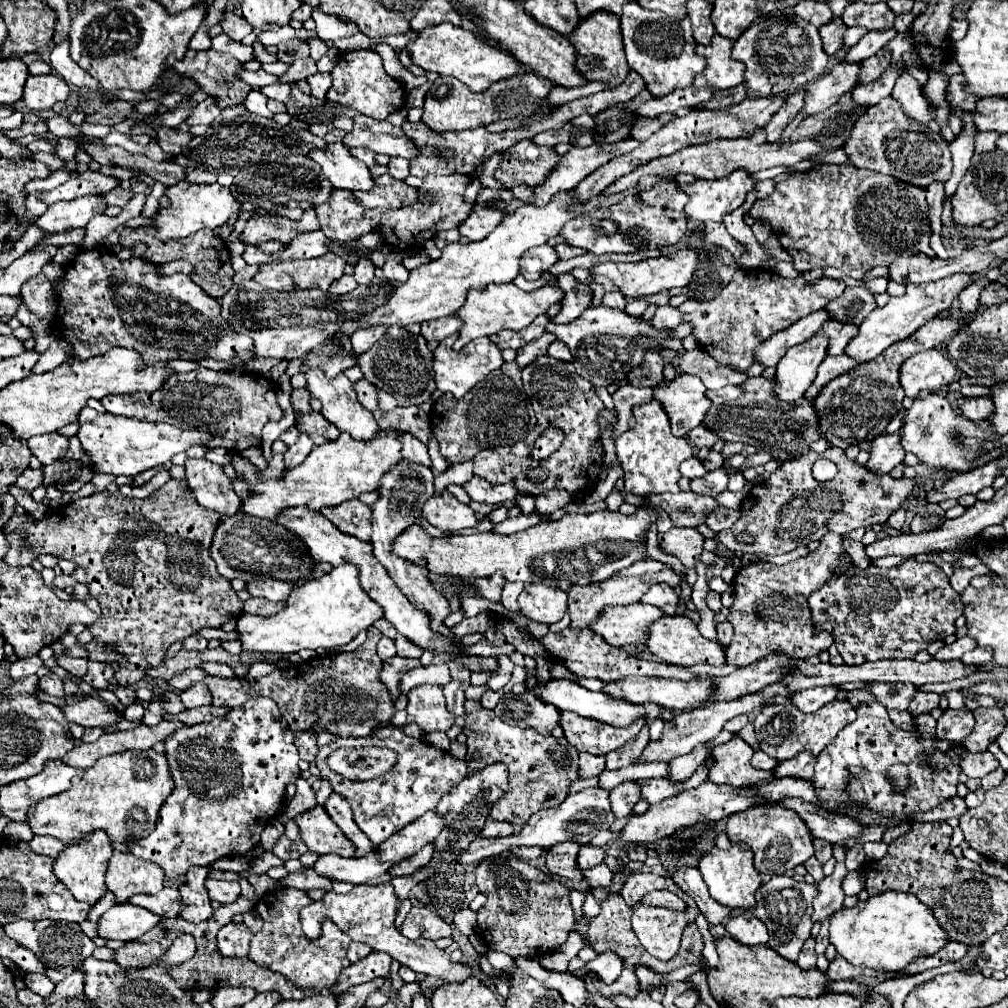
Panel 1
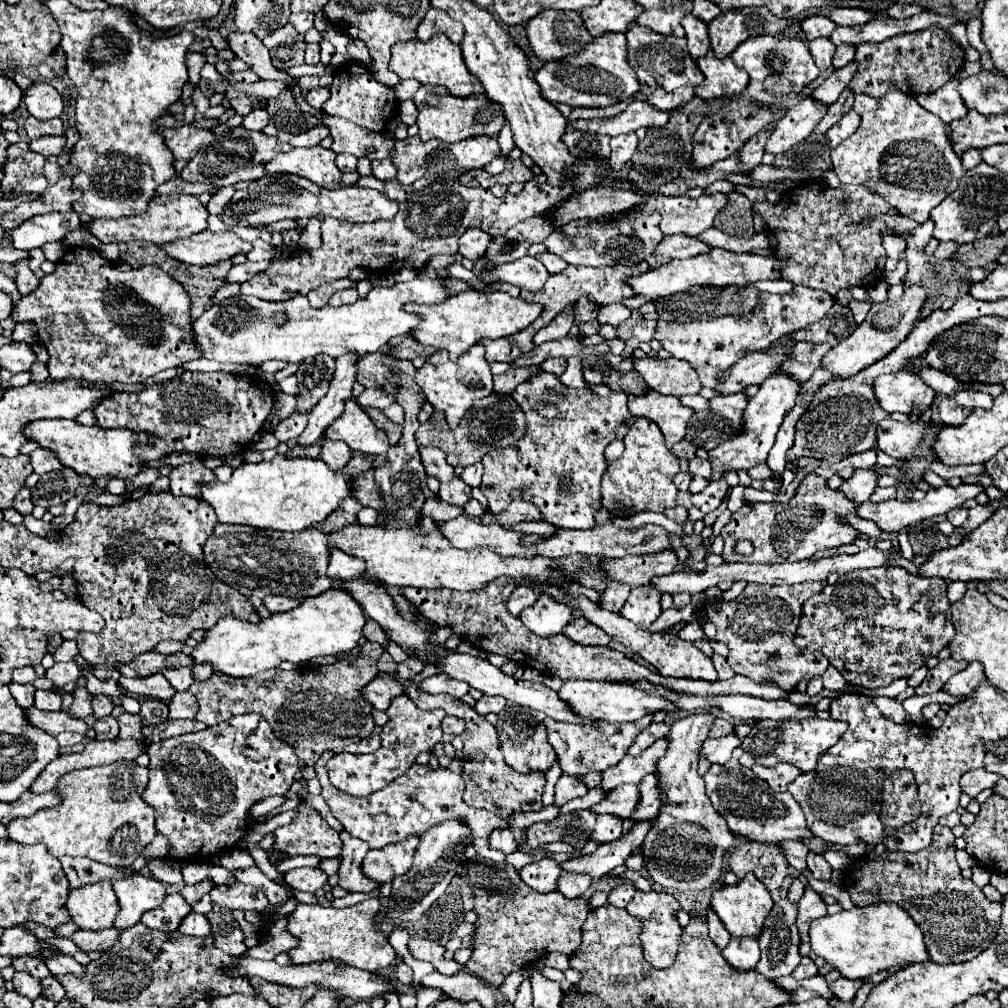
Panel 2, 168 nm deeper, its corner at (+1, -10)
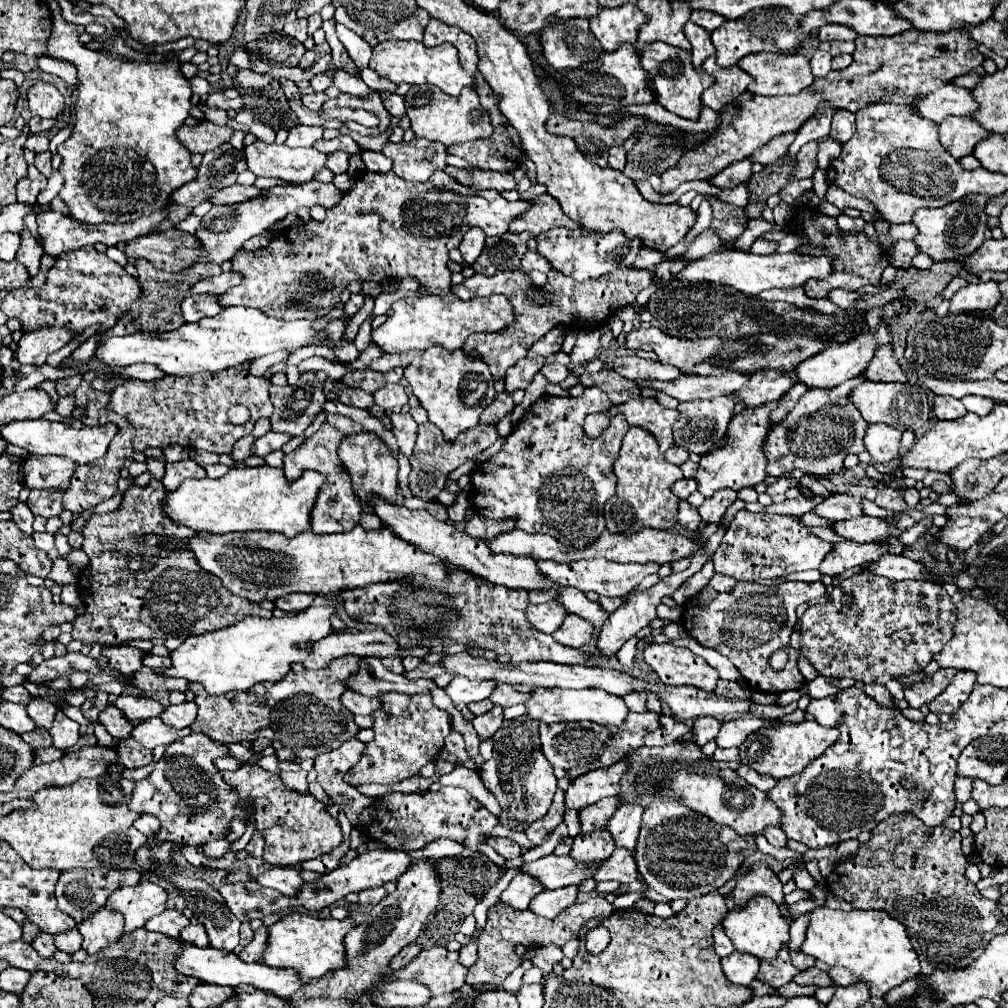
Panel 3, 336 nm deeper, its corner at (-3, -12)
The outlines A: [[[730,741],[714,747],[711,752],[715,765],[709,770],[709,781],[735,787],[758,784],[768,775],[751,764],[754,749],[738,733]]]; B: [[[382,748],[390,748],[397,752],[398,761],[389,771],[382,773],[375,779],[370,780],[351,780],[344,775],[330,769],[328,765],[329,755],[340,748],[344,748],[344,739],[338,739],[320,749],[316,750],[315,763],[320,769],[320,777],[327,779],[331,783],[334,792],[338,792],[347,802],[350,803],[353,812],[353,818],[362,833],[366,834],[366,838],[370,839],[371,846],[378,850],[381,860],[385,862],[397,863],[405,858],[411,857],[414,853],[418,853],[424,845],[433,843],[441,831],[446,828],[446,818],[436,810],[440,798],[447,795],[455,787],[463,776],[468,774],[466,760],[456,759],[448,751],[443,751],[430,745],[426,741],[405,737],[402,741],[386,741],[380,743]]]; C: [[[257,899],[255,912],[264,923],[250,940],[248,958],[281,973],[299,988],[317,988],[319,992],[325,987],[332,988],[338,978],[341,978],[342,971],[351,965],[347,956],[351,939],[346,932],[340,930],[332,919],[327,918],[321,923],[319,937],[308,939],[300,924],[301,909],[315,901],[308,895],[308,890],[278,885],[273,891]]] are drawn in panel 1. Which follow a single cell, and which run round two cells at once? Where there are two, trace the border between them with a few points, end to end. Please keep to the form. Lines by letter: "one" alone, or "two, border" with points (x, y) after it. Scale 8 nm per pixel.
A: one
B: two, border (435, 808), (426, 810), (376, 847)
C: one

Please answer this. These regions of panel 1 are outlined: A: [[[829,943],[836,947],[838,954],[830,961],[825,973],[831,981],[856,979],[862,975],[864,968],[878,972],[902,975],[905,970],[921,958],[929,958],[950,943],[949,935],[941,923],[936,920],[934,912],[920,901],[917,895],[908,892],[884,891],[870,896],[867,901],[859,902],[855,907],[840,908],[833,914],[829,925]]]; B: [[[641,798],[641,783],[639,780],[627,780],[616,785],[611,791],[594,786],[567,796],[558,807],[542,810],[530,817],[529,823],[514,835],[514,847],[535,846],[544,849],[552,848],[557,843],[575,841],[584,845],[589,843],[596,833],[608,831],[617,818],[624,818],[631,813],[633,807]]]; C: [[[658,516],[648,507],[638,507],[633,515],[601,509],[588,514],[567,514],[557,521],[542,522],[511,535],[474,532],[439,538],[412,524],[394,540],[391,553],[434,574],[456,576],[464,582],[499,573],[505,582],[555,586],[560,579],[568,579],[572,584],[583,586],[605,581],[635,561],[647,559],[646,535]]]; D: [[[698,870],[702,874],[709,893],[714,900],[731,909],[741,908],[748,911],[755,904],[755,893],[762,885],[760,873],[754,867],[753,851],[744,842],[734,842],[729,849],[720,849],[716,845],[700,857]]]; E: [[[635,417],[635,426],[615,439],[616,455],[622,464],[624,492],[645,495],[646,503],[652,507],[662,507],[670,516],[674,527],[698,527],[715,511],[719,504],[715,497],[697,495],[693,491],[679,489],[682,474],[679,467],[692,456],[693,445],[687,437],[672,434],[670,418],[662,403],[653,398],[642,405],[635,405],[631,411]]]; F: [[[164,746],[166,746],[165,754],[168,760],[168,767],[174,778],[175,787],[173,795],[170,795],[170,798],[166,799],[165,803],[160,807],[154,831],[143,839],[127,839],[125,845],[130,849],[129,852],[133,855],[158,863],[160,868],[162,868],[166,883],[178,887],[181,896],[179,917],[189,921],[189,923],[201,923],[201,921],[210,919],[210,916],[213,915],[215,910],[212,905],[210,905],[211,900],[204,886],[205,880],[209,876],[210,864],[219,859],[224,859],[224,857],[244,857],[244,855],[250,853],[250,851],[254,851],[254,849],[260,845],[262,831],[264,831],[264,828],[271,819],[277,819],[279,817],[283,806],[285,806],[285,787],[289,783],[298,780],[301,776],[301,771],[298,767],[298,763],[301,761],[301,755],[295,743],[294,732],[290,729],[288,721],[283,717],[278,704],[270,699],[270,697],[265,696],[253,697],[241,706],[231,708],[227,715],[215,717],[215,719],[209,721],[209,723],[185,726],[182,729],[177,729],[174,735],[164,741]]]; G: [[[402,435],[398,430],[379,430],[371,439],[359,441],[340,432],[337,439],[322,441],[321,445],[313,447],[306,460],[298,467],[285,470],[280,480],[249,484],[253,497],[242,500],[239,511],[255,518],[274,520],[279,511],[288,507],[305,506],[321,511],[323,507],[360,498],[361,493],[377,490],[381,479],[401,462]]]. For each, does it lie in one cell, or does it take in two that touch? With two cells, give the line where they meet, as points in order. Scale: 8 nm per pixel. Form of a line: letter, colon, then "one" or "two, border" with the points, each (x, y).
A: two, border (838, 954), (851, 964), (863, 968)
B: two, border (610, 791), (610, 808), (616, 818)
C: one
D: one
E: two, border (679, 492), (649, 493), (646, 496)
F: two, border (208, 866), (192, 866), (187, 871), (185, 880), (177, 886)
G: one

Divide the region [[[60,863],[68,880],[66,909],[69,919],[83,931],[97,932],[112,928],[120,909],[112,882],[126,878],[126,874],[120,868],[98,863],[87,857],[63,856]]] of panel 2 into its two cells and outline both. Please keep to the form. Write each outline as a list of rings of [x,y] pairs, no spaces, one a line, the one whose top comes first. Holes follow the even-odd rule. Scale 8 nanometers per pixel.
[[[63,856],[60,858],[62,869],[68,880],[69,890],[109,880],[115,882],[126,878],[120,868],[98,863],[87,857]]]
[[[105,880],[69,890],[66,909],[69,919],[79,929],[97,932],[114,926],[120,908],[112,881]]]

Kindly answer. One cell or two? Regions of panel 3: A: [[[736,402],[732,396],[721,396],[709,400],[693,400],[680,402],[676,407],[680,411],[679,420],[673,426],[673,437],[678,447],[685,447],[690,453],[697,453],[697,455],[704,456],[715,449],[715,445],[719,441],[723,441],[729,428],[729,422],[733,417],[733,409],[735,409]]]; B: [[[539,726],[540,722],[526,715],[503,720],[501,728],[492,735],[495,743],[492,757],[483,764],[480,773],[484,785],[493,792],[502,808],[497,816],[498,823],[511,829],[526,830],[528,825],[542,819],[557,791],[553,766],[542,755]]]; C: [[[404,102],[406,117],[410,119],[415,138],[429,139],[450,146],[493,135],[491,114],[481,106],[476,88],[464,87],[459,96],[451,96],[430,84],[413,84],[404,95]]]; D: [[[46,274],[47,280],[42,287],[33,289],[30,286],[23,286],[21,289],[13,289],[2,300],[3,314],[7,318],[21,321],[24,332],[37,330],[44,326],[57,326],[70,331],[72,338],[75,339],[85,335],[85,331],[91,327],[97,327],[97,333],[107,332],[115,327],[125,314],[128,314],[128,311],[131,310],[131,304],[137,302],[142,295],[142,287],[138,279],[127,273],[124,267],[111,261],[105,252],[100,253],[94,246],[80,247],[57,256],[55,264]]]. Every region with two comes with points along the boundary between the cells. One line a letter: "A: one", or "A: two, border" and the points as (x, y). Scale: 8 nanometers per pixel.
A: one
B: one
C: one
D: one

